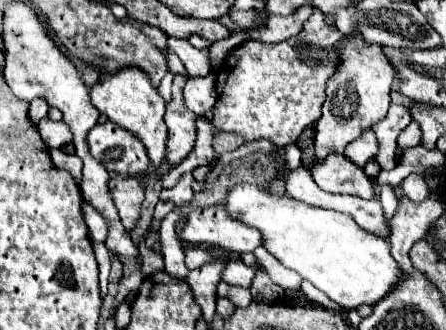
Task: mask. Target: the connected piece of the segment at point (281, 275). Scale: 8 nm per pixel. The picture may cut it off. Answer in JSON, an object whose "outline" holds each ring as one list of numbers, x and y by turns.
{"outline":[[257,249,255,257,265,267,267,275,271,277,271,281,275,285,279,285,281,289,285,289,285,291,297,291,301,287,301,277,295,271,283,267,267,249]]}

